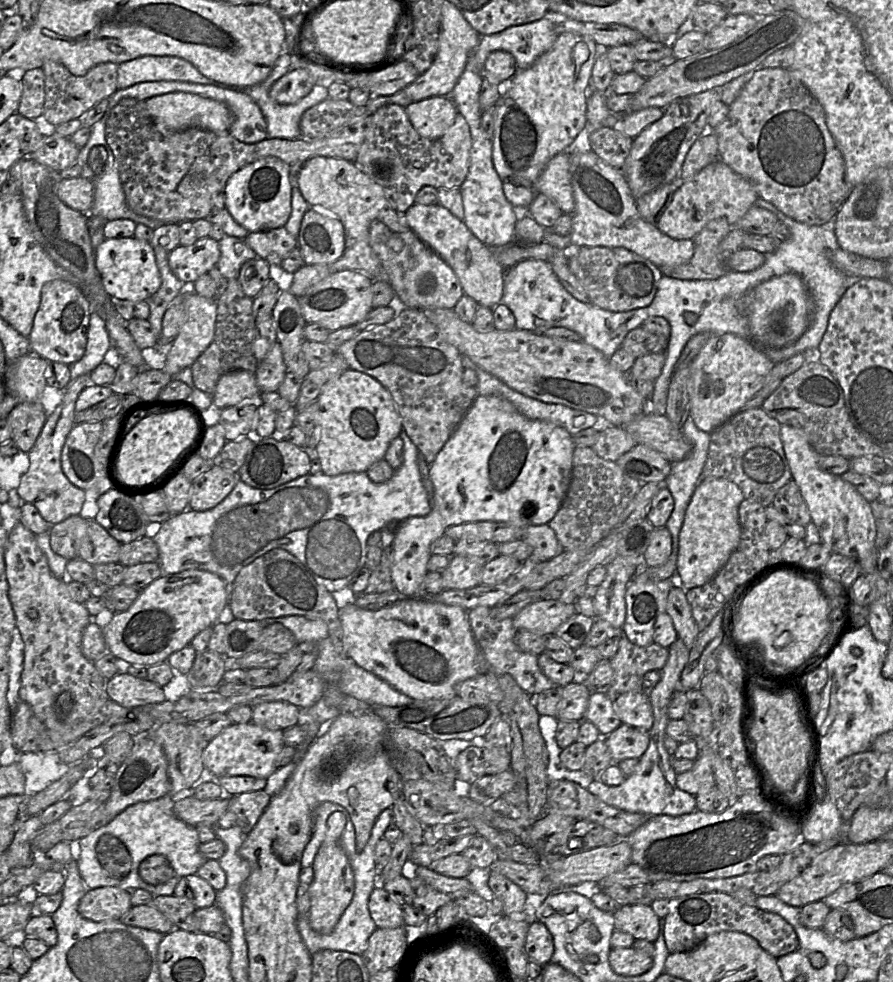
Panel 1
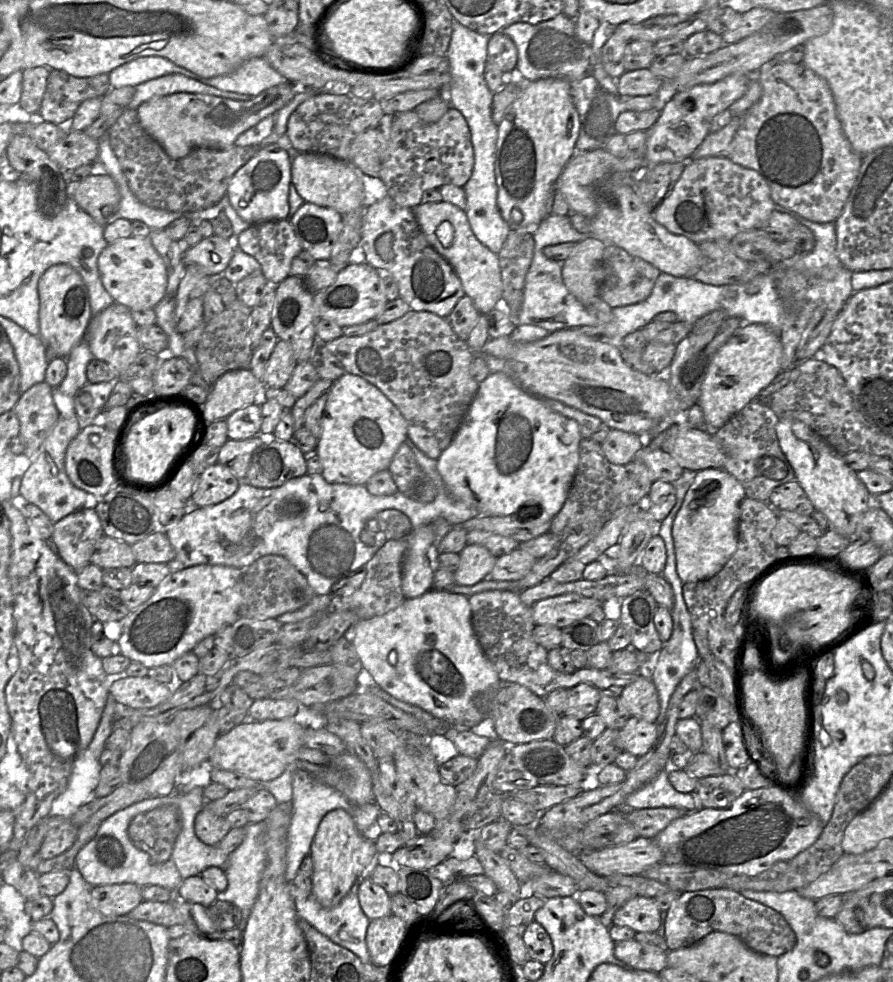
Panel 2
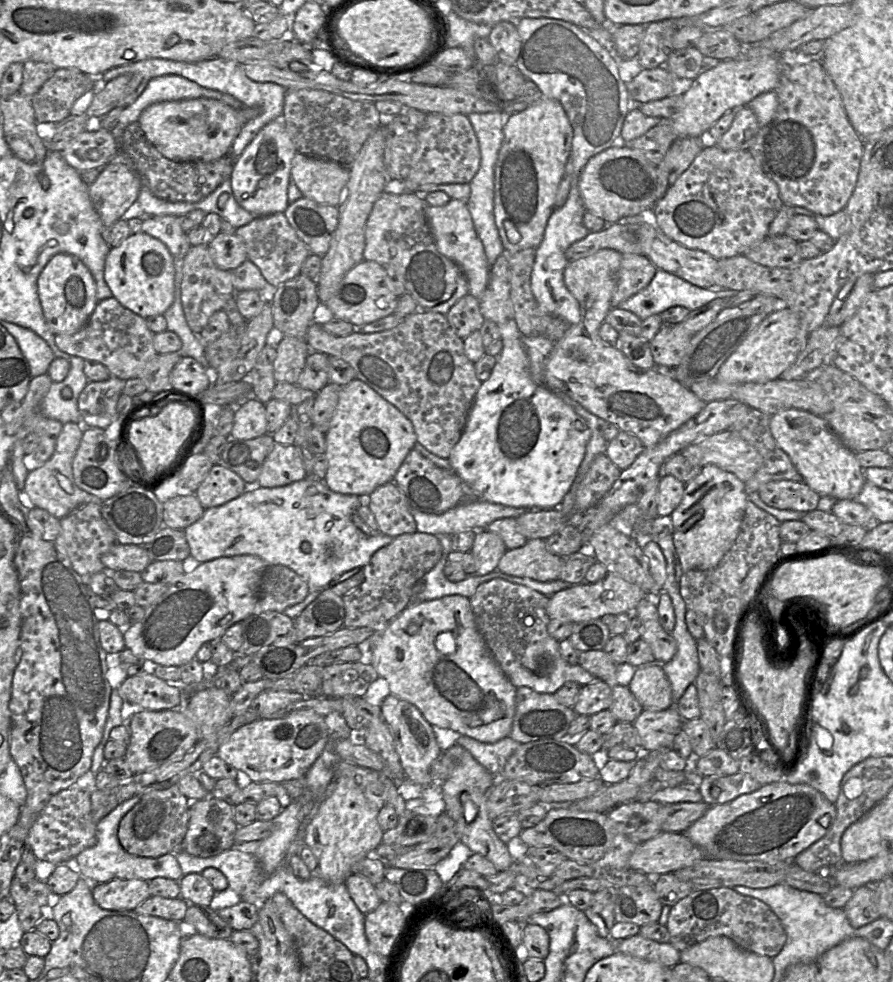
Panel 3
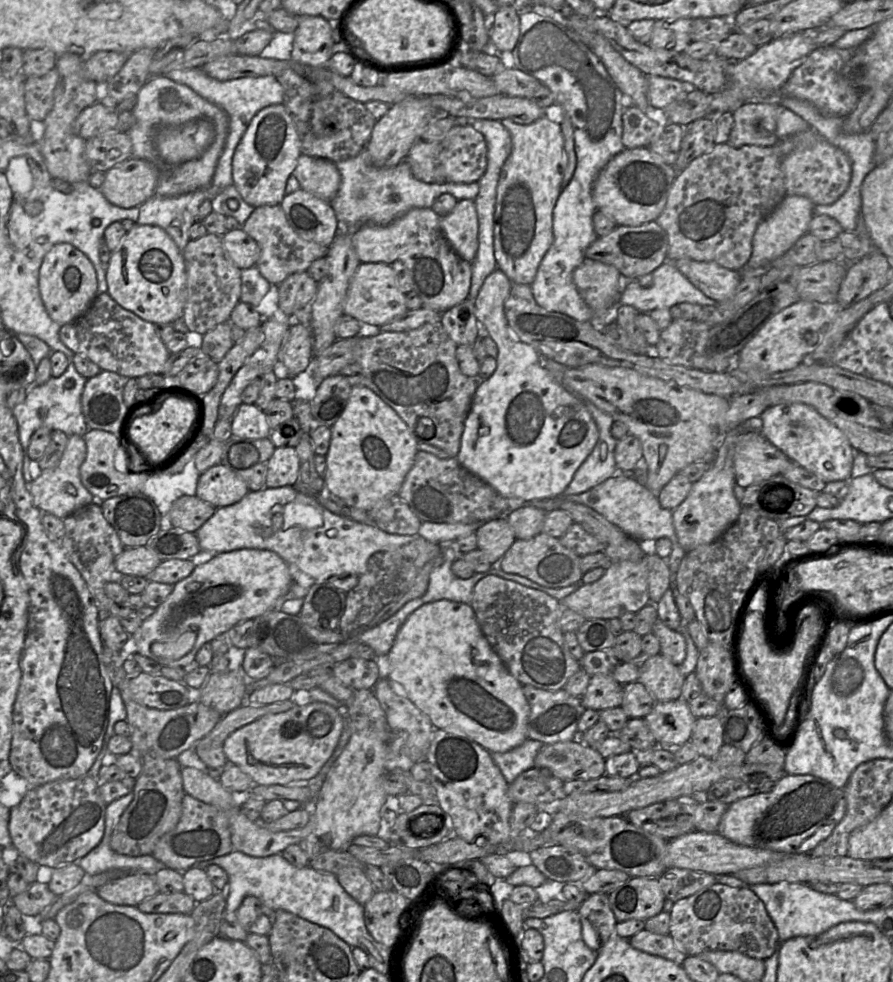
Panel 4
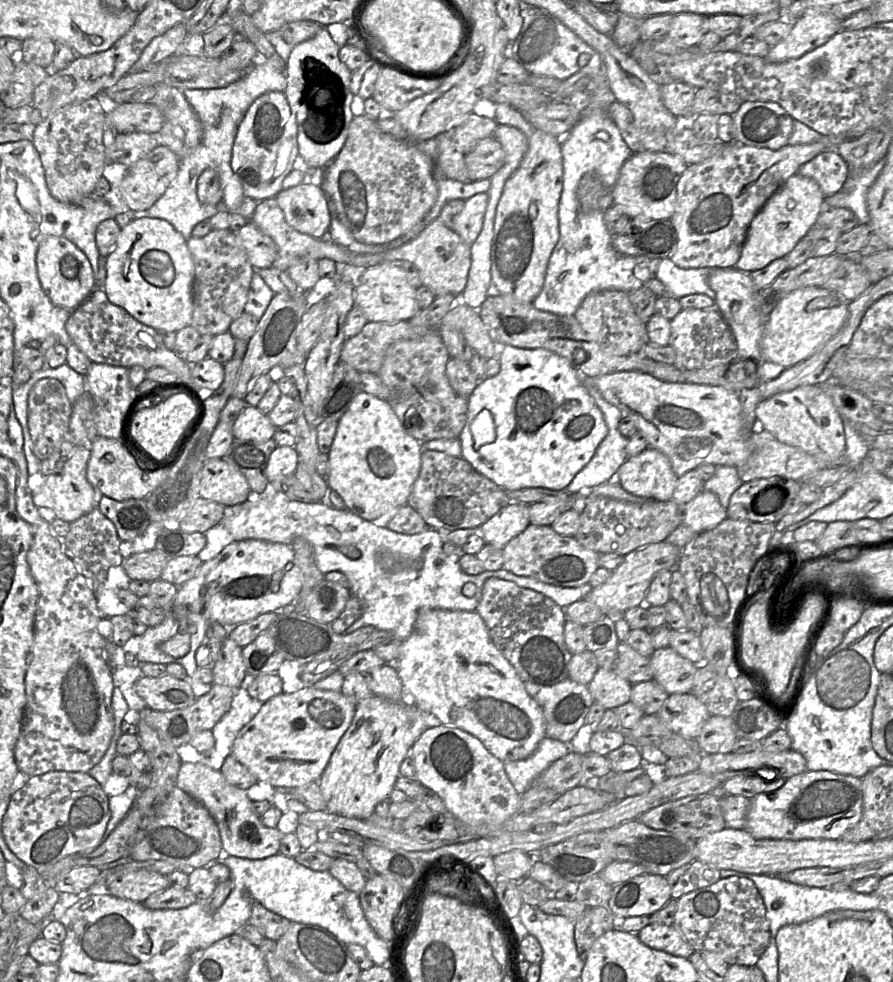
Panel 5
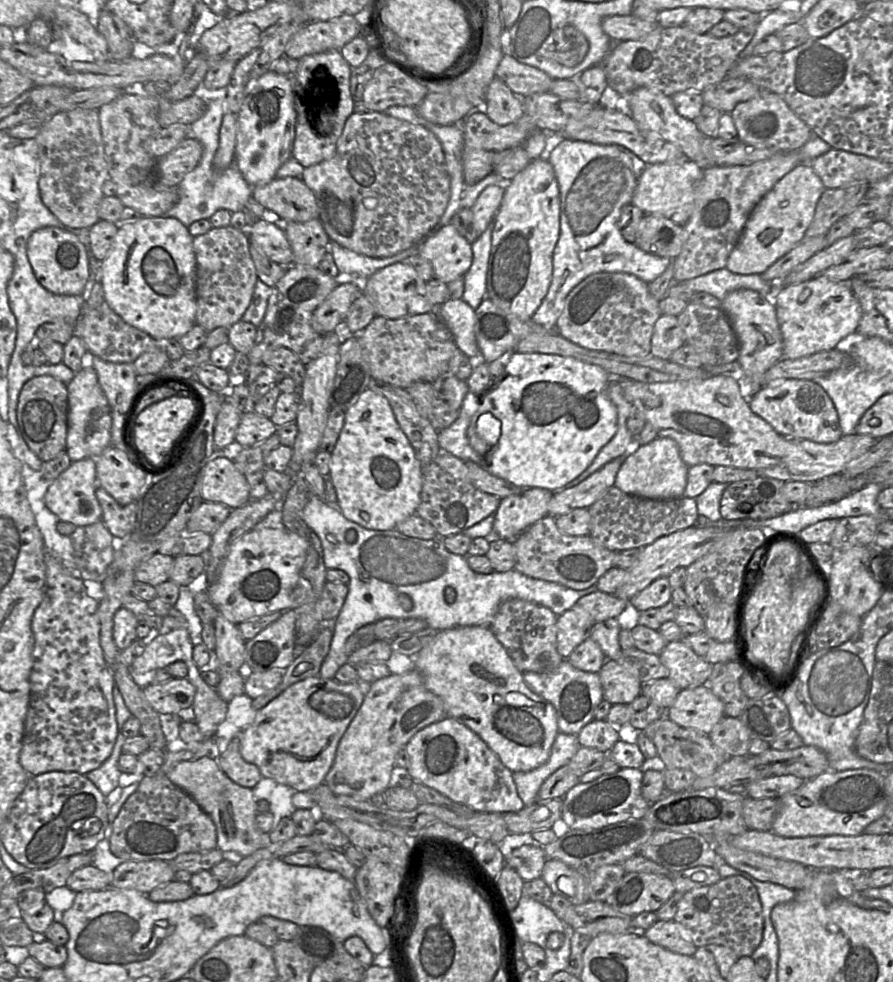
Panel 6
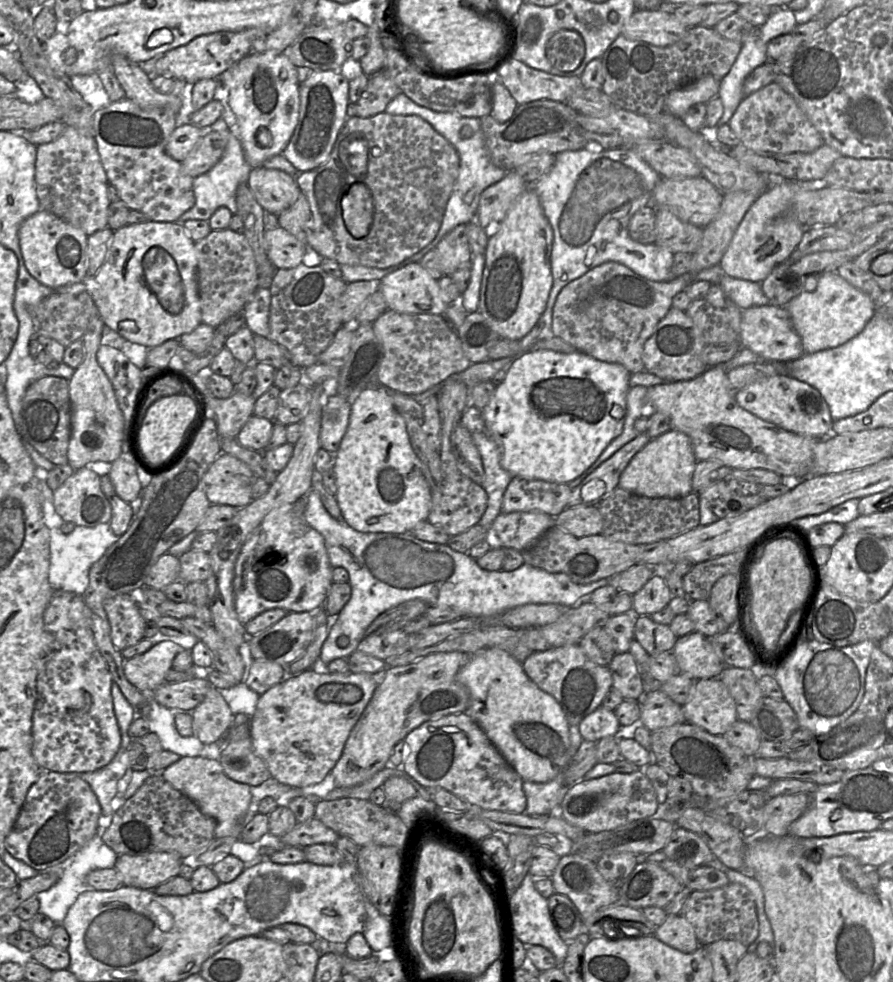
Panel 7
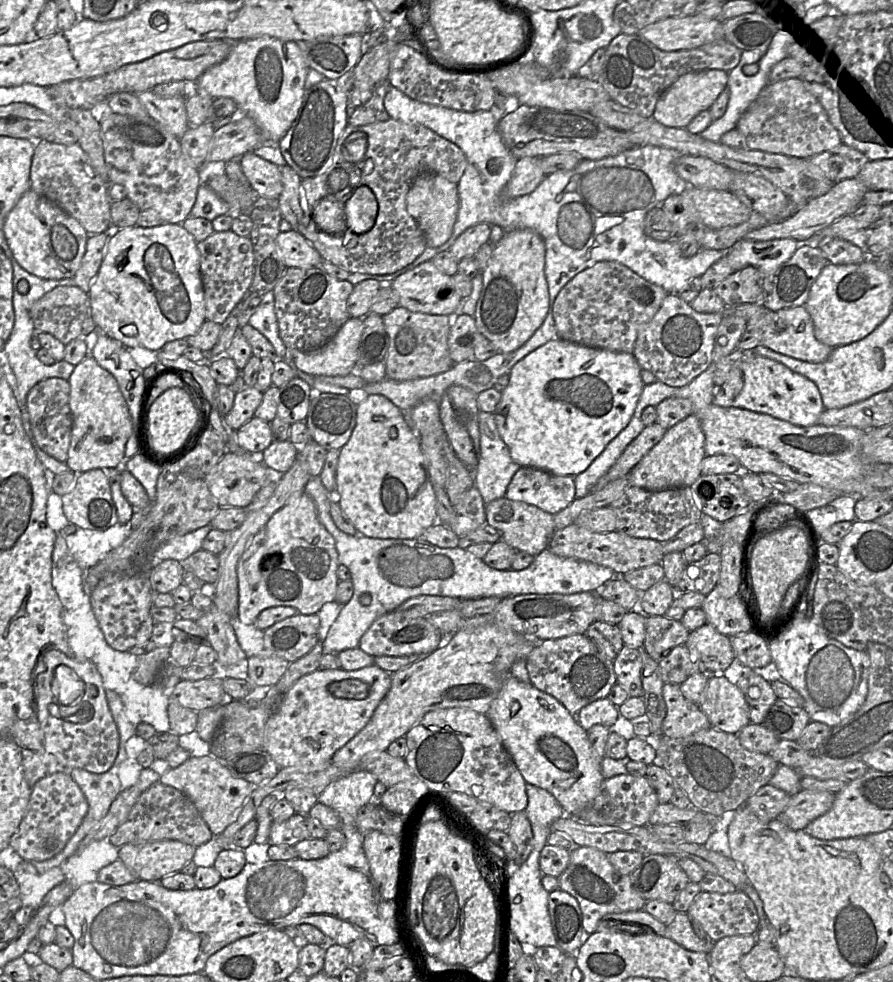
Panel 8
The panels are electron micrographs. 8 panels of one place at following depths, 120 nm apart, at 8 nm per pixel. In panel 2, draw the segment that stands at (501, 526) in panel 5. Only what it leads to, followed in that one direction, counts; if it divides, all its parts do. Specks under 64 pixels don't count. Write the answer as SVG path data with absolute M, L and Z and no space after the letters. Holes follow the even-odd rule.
M478 544L466 545L459 552L460 562L454 570L455 583L463 586L474 585L486 578L494 567L496 559L489 550Z

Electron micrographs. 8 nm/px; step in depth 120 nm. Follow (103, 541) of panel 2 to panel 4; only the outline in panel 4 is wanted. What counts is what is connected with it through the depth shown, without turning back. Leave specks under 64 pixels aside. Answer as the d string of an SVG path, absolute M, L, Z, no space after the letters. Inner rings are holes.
M147 546L125 548L115 560L115 568L123 575L146 577L161 560Z

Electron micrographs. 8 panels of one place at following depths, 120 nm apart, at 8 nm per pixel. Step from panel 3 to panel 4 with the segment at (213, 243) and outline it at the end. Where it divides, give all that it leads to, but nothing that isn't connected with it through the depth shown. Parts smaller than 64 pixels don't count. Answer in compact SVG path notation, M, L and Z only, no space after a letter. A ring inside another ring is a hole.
M242 228L227 231L221 238L229 259L237 268L243 270L256 265L260 257L260 248Z

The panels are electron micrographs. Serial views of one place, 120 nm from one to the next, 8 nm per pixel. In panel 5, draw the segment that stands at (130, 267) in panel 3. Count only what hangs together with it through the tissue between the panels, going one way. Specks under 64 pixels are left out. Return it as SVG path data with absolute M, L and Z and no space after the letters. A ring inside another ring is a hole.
M141 217L121 229L116 245L107 256L103 290L113 305L124 309L138 322L160 333L176 333L191 325L193 281L194 263L187 247L187 240L165 220Z

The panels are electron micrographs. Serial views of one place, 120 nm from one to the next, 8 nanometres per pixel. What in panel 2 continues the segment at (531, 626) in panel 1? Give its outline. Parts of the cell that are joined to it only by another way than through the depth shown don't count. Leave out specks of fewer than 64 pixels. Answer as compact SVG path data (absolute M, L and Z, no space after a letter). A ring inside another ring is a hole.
M576 593L549 597L532 605L535 624L547 624L564 628L573 622L589 617L604 602Z

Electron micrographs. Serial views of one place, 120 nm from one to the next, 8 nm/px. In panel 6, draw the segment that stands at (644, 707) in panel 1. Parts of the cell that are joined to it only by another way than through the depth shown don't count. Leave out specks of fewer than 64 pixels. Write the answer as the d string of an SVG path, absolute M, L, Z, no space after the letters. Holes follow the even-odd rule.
M683 639L668 642L659 657L668 670L669 679L681 690L706 684L714 665L697 655Z

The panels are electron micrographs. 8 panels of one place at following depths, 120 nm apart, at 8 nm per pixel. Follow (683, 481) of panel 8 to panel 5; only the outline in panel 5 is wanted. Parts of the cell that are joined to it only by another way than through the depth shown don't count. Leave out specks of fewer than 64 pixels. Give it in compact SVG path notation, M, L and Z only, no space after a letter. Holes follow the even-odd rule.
M651 447L628 457L617 474L618 482L627 492L659 501L672 499L678 480L668 457Z

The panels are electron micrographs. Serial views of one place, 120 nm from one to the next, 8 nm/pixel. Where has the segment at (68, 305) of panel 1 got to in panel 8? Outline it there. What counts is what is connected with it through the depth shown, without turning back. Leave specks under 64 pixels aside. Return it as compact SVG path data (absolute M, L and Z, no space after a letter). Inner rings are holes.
M32 189L24 193L7 215L3 232L18 264L42 279L73 278L86 251L89 235L58 205Z

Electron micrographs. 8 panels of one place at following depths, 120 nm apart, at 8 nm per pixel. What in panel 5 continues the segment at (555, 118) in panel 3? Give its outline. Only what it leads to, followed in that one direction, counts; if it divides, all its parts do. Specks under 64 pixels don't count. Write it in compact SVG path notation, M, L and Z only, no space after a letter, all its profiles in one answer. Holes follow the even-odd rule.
M496 103L494 120L520 129L528 138L528 149L517 170L505 182L496 209L491 246L492 289L499 295L511 295L522 302L532 303L543 288L548 262L560 237L558 209L563 189L561 138L534 128L521 111L506 103Z

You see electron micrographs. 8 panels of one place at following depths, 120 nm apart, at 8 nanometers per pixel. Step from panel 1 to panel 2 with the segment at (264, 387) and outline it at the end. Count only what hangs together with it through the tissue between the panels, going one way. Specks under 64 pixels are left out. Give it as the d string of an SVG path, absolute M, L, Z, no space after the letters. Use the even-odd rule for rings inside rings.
M278 340L263 377L265 387L283 388L298 364L290 343Z

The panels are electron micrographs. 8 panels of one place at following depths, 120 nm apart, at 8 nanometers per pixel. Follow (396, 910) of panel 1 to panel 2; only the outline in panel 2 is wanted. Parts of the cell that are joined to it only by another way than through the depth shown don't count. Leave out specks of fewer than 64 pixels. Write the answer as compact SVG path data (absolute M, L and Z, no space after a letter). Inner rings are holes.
M364 878L359 885L359 903L370 920L392 914L390 897L384 888L369 878Z

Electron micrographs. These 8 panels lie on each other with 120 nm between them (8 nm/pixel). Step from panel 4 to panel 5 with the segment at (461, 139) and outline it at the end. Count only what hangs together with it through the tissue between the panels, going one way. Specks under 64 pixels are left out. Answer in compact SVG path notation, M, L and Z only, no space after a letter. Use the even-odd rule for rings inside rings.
M493 136L480 140L465 157L470 181L490 179L504 164L505 151Z

